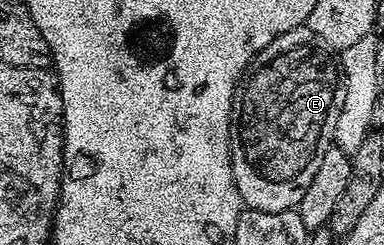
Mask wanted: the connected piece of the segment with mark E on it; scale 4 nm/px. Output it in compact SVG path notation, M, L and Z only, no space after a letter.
M306 25L295 28L291 32L283 32L275 40L271 40L271 44L267 44L267 48L263 48L255 55L238 85L237 93L233 95L233 111L229 125L229 155L233 165L235 188L239 188L239 196L248 209L259 212L283 212L284 210L292 210L301 203L303 192L307 192L307 188L311 185L311 180L319 168L319 163L323 160L323 152L327 152L329 147L334 145L333 133L339 117L341 97L342 72L339 69L338 59L328 44L320 39L315 32L309 30Z

